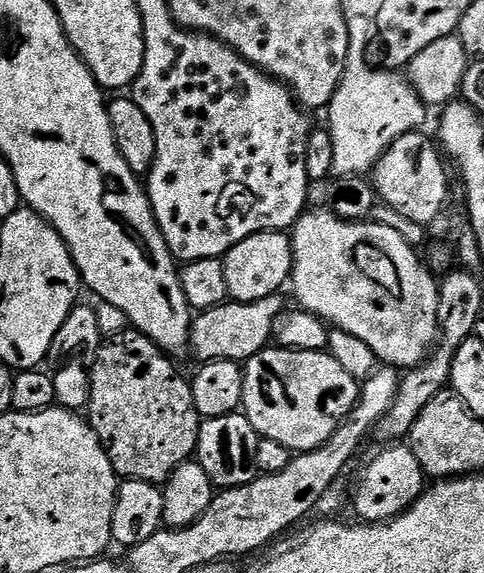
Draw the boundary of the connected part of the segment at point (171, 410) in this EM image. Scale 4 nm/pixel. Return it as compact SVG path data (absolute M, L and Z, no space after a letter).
M128 330L110 337L100 347L90 365L89 423L107 449L115 475L123 480L144 480L150 484L162 485L171 477L173 470L177 470L179 464L188 463L192 459L199 437L201 417L193 402L190 383L179 377L171 360L168 353L142 332Z

